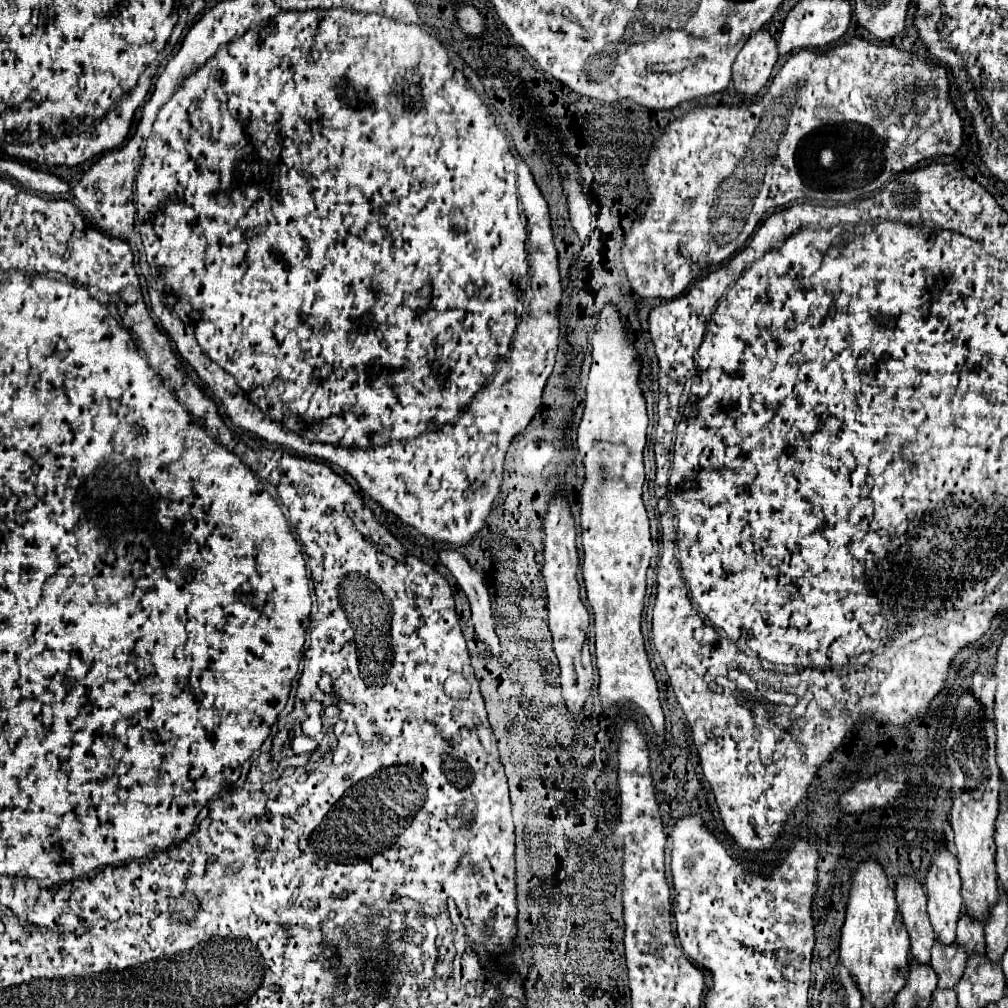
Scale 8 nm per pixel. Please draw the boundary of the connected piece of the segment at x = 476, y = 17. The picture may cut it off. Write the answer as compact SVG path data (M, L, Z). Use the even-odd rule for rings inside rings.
M460 5L456 11L460 27L472 37L472 35L482 35L484 31L484 19L482 15L472 7L472 5Z

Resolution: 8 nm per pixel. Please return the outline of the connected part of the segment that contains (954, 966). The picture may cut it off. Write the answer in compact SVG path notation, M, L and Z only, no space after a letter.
M936 939L932 945L930 965L938 973L938 987L942 987L942 989L954 987L964 973L966 951L962 947L958 947L958 943L946 945Z

